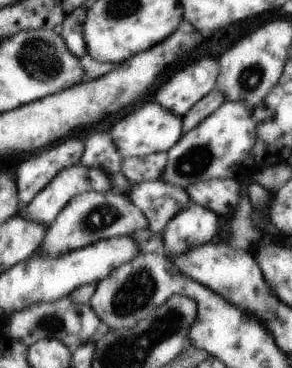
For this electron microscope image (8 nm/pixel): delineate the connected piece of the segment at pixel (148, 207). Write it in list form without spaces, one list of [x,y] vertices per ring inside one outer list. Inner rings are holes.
[[[160,178],[133,185],[129,195],[135,206],[146,215],[153,233],[162,233],[179,209],[190,201],[185,190]]]

